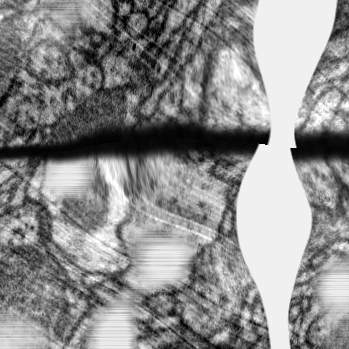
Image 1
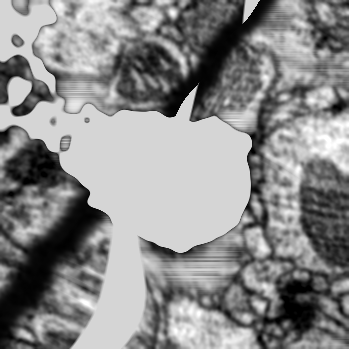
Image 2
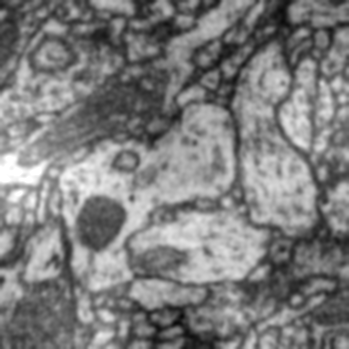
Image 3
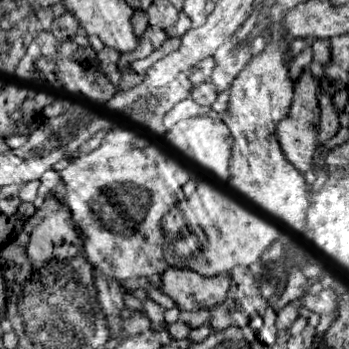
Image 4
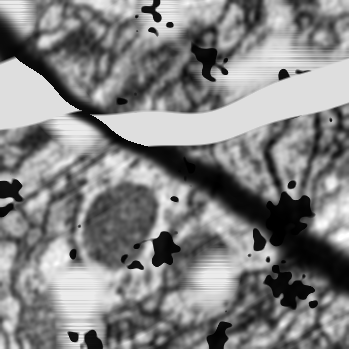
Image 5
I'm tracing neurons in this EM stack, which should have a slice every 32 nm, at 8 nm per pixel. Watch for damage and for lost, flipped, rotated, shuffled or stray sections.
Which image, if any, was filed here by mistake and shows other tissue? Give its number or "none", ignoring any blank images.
2

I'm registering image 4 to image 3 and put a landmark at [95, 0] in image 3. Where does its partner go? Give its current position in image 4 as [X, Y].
[89, 23]

